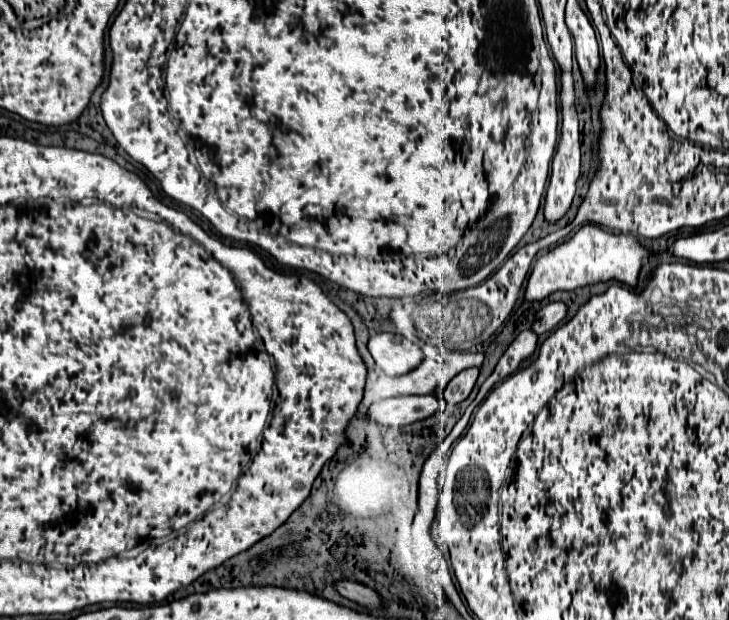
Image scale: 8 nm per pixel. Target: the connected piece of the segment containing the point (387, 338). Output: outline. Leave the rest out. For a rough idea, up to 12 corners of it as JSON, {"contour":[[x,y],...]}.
{"contour":[[393,333],[371,335],[369,353],[387,375],[423,361],[417,343]]}

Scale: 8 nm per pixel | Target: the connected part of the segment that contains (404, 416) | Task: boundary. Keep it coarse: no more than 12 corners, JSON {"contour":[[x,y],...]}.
{"contour":[[439,395],[375,401],[369,417],[407,425],[435,415]]}

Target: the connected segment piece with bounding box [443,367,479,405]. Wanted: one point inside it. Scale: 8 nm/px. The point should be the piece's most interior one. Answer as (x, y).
(458, 390)

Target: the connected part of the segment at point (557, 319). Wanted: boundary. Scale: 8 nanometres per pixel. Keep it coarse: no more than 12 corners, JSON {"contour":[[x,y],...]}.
{"contour":[[563,301],[547,303],[533,323],[543,335],[555,329],[567,315]]}

